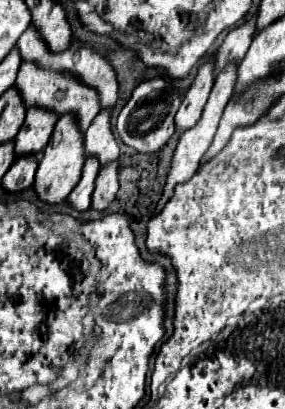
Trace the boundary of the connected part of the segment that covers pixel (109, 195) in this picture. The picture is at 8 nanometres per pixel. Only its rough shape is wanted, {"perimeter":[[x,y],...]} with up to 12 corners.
{"perimeter":[[118,163],[100,169],[92,209],[104,211],[118,191]]}

